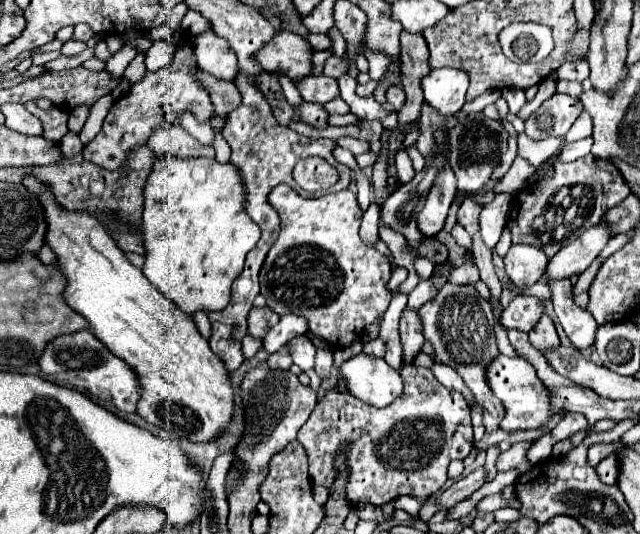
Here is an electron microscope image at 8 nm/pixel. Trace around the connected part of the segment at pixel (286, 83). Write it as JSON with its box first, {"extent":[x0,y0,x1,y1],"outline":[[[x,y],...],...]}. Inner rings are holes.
{"extent":[276,73,302,105],"outline":[[[276,73],[276,77],[278,77],[278,81],[280,81],[280,87],[282,87],[288,103],[292,103],[292,105],[302,103],[302,97],[300,97],[300,93],[298,93],[298,89],[296,89],[296,85],[294,85],[292,79],[290,79],[288,75],[282,75],[282,73]]]}

